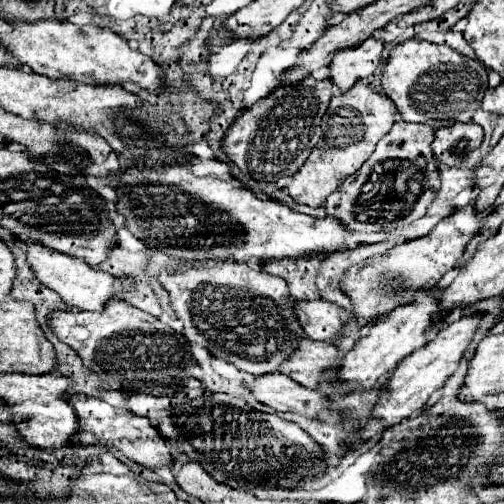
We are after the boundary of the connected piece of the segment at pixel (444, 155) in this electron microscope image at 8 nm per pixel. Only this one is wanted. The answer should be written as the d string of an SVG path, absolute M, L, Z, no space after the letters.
M455 123L435 131L433 155L445 165L459 165L483 141L483 129L475 123Z

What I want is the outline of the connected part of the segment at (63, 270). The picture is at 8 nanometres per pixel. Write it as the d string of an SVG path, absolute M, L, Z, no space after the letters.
M27 245L27 265L33 269L37 281L41 281L45 287L57 291L63 297L67 307L79 309L79 311L101 311L105 307L107 299L113 299L113 295L117 291L133 287L133 279L129 279L129 277L123 277L123 279L111 277L109 273L89 267L83 259L57 253L43 245Z

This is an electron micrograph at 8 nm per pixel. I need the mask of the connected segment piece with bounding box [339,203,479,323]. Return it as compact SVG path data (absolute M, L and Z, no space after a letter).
M471 203L441 219L427 235L395 245L385 255L377 255L349 267L339 281L339 289L343 289L343 293L351 299L357 321L373 323L383 317L383 313L397 309L397 305L407 305L407 301L413 301L413 293L417 293L417 289L437 285L441 277L455 267L457 259L461 259L465 245L477 235L477 229L479 213Z

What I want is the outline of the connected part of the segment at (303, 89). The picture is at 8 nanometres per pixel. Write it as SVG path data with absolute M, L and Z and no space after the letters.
M307 75L303 81L279 87L271 95L259 99L227 129L221 141L225 155L241 169L241 173L259 183L275 183L279 177L297 173L321 139L321 117L331 99L329 85L331 81L327 79L313 81Z

